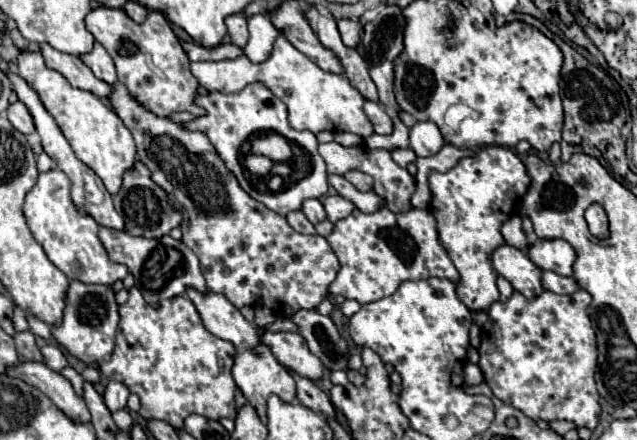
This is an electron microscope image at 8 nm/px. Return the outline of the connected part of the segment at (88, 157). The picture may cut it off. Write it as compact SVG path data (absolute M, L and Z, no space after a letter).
M39 50L19 54L19 72L17 74L21 74L21 78L39 94L43 106L55 118L63 136L71 144L75 156L83 164L87 164L103 180L109 194L115 196L121 188L123 172L133 168L135 156L137 156L133 136L131 136L131 132L127 132L127 128L119 120L119 116L115 116L115 112L105 104L105 100L97 98L91 92L73 88L59 72L47 68L43 62L43 56L39 56Z

